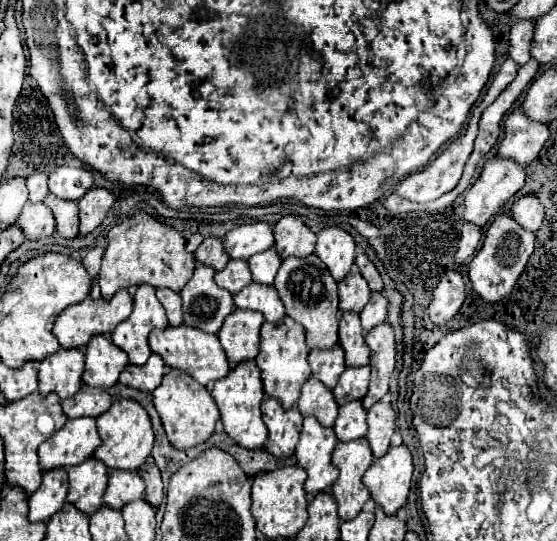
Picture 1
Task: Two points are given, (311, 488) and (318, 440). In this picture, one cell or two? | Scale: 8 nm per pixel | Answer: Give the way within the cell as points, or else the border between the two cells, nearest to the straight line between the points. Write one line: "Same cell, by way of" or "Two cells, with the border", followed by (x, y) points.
Same cell, by way of (312, 447)

